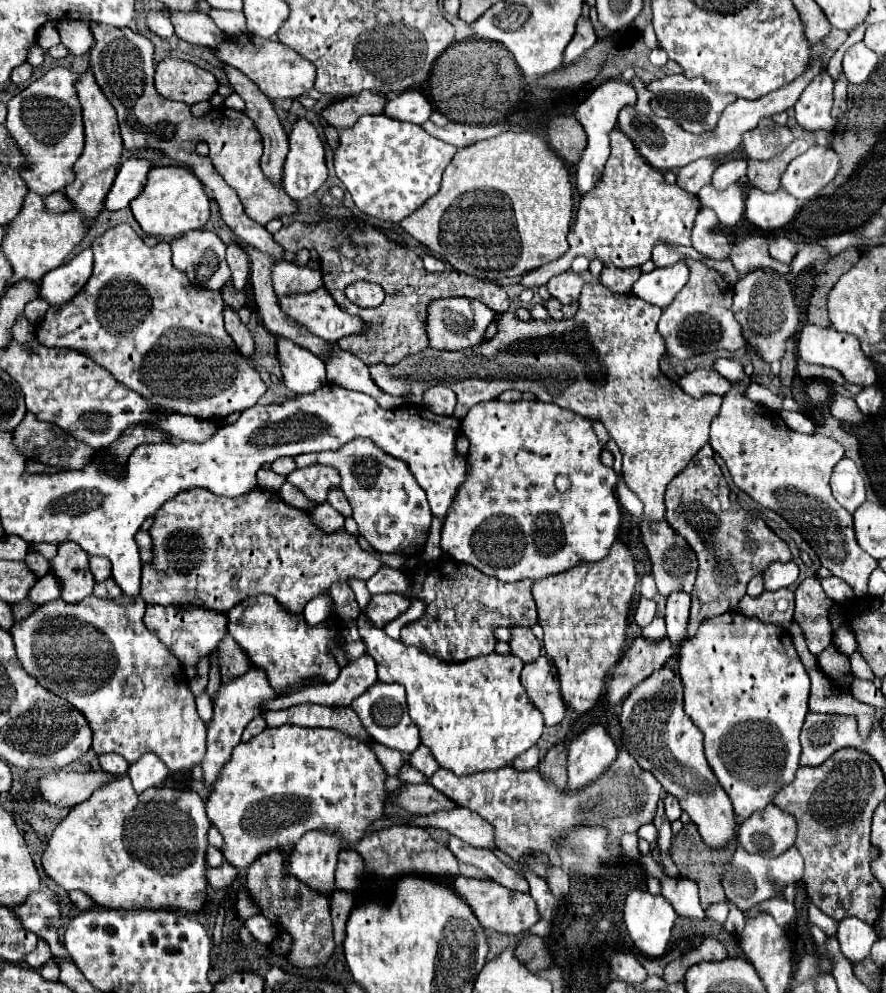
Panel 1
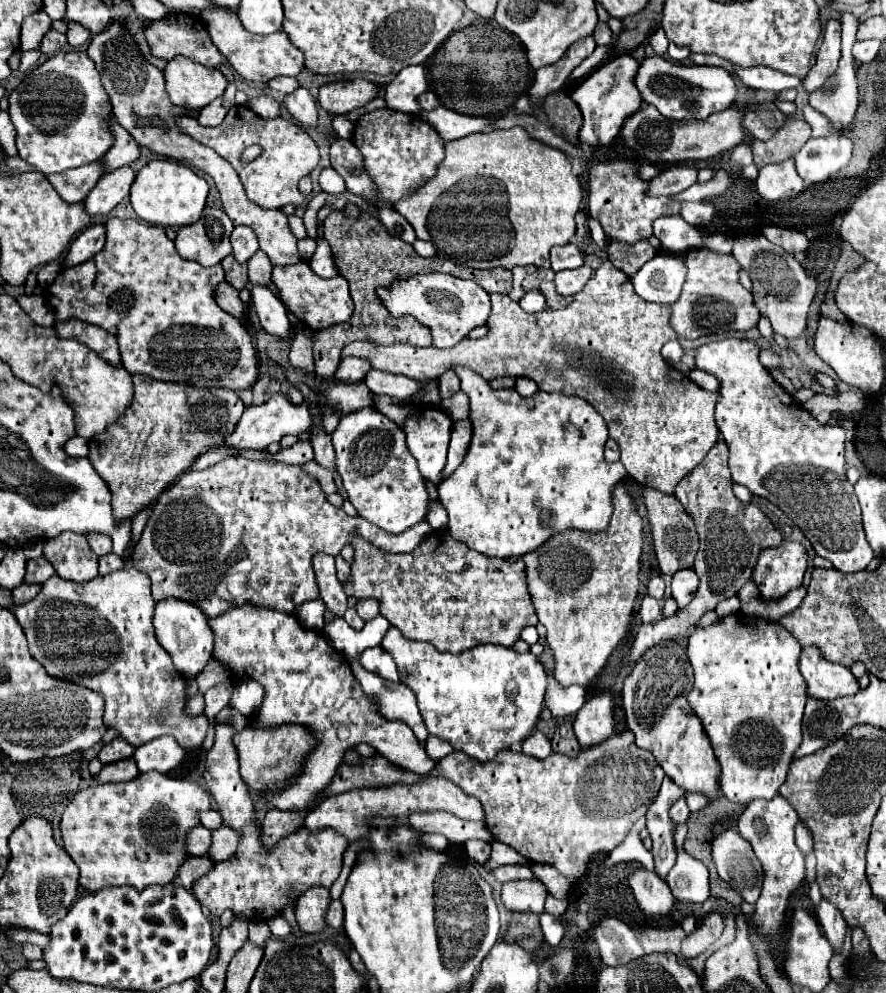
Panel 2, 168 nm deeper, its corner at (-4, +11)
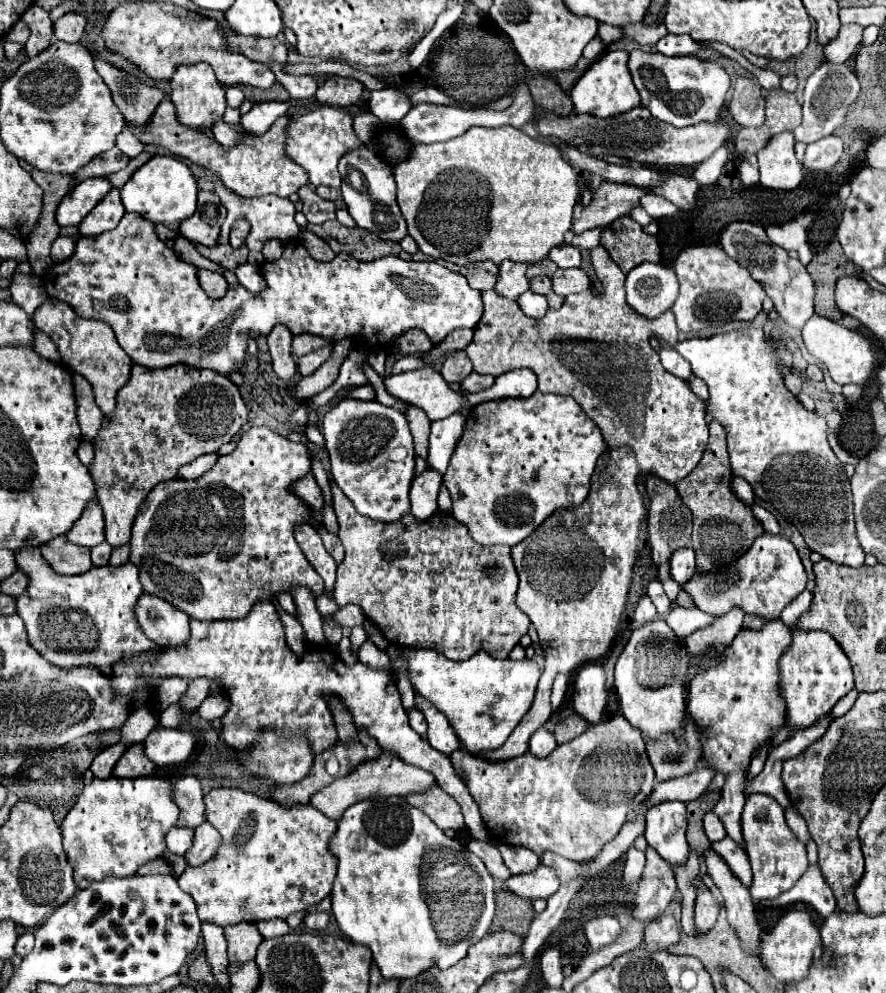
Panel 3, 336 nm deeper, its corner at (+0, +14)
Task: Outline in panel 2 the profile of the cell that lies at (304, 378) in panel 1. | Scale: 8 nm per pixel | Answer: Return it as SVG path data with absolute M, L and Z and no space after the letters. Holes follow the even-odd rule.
M249 283L247 287L251 291L251 303L257 311L257 317L263 329L271 335L285 339L285 331L289 331L289 319L287 319L285 305L277 299L277 295L267 285Z

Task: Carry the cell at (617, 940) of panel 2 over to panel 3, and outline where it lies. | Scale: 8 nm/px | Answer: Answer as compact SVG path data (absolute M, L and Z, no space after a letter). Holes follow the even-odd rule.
M597 916L585 924L585 934L593 950L609 946L617 936L621 936L621 924L613 916Z

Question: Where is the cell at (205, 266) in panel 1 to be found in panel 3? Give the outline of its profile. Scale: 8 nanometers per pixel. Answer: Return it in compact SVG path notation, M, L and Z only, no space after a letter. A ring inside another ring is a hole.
M199 192L197 210L189 220L183 220L179 232L191 244L201 246L217 246L221 224L225 220L225 206L213 192Z

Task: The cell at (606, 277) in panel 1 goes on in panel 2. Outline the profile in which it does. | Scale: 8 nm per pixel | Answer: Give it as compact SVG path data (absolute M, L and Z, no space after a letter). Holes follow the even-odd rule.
M611 239L607 253L609 253L609 261L613 261L617 269L621 269L621 271L625 271L625 275L633 277L641 269L643 263L647 263L649 259L655 257L657 251L651 247L649 241L637 241L633 245L627 245L627 243Z

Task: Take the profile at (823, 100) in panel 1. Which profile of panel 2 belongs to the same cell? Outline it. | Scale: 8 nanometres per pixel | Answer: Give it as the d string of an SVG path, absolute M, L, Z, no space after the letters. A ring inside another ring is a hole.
M829 19L823 33L823 43L817 51L817 61L805 77L805 89L811 93L821 87L825 79L837 69L837 61L841 57L841 23L837 19Z

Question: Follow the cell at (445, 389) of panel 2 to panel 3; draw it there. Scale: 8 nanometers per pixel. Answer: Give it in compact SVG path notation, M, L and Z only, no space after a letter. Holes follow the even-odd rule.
M463 350L453 352L453 354L449 354L449 356L443 360L441 376L445 378L447 384L451 384L451 382L461 382L461 380L465 380L471 372L473 372L471 360L469 360L469 356L467 356Z

